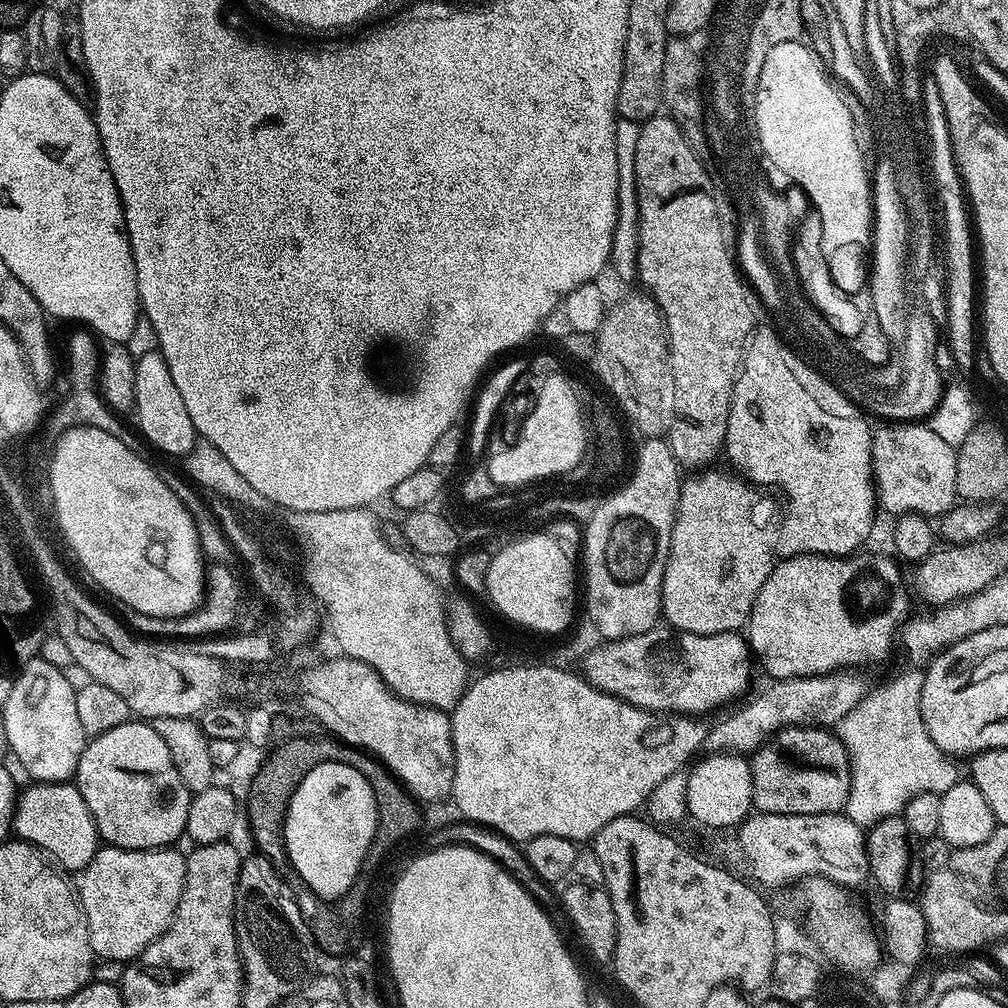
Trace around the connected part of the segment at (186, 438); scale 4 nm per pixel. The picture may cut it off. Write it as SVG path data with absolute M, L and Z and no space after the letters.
M157 350L135 357L135 362L134 417L136 416L136 424L140 427L141 434L168 456L177 456L177 458L187 456L198 443L196 427L194 422L190 422L186 402L182 402L182 394L178 394L178 386L174 386L174 378L170 378L170 366L166 366L166 358Z

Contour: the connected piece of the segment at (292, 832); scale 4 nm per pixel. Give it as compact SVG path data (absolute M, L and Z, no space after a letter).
M338 762L314 766L294 790L284 816L287 860L315 896L325 902L337 901L355 882L375 828L376 803L370 782L358 770Z

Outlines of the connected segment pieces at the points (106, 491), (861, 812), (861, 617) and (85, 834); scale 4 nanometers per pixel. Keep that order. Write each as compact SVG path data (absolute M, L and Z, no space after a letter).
M81 424L78 428L71 428L55 441L56 449L52 452L52 461L48 464L48 484L52 487L52 504L56 507L56 520L64 531L70 547L76 551L80 564L113 596L125 604L125 609L150 614L154 618L178 618L193 612L204 601L206 591L206 557L200 549L199 534L190 510L179 500L177 494L167 486L163 475L155 472L134 449L121 437L110 434L101 428L92 428L88 424Z
M909 667L909 672L893 678L889 684L881 688L873 687L868 695L864 696L846 718L842 718L838 725L838 735L848 751L848 760L852 764L852 785L846 805L846 815L855 824L871 826L880 820L889 820L891 816L903 813L905 806L915 796L923 792L945 792L950 786L959 784L962 773L956 769L957 761L934 746L934 738L926 730L926 722L922 722L922 682L924 672L919 667Z
M853 554L846 556L789 556L781 559L779 563L773 567L770 578L766 578L766 582L762 582L762 590L758 590L758 598L754 598L754 606L748 615L748 623L746 625L746 639L749 648L757 665L764 667L764 672L768 678L772 680L789 680L790 678L802 678L803 676L825 676L831 672L839 672L841 670L860 670L863 664L880 664L892 652L892 643L897 643L898 637L901 635L902 629L909 619L908 600L910 601L910 588L906 583L906 576L900 573L900 568L895 559L889 558L887 555L869 554Z
M32 782L29 785L25 792L23 789L19 793L16 802L16 816L12 819L15 835L47 852L61 869L72 874L79 873L80 869L90 862L90 858L94 858L98 847L96 823L82 794L72 782Z

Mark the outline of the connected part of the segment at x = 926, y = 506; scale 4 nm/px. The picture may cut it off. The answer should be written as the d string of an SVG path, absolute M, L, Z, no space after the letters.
M888 422L883 426L872 434L872 478L879 507L896 517L915 512L927 518L943 517L955 508L956 449L942 442L924 422Z

